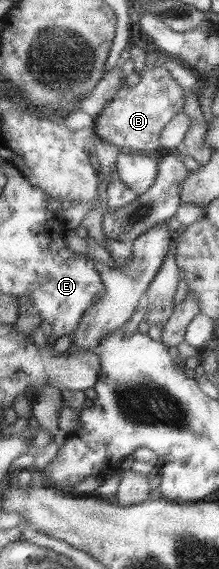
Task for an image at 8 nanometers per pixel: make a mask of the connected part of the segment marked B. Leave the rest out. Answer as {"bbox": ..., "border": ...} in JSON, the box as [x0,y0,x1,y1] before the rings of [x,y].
{"bbox":[95,65,188,153],"border":[[[162,65],[146,67],[143,72],[138,72],[138,75],[140,81],[133,87],[123,87],[114,97],[114,101],[96,119],[95,133],[98,138],[117,147],[127,146],[146,153],[161,153],[161,132],[174,116],[183,111],[188,94],[173,74]]]}

